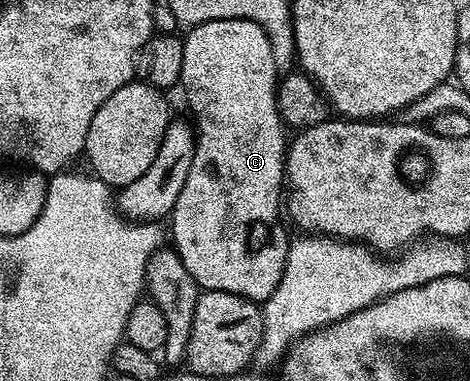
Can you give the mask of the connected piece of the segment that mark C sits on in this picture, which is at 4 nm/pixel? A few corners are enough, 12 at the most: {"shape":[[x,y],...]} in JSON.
{"shape":[[261,25],[182,36],[193,165],[169,239],[200,288],[285,269],[289,135]]}

